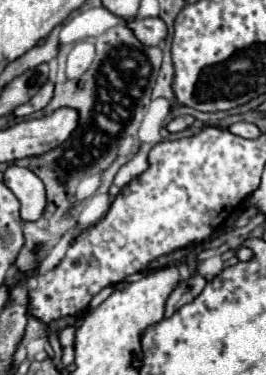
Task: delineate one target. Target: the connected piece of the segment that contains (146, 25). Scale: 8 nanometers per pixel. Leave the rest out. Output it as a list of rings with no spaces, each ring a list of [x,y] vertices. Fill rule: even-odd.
[[[135,18],[129,22],[129,28],[145,46],[157,46],[167,36],[167,26],[161,18]]]

